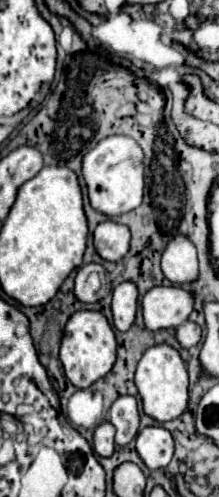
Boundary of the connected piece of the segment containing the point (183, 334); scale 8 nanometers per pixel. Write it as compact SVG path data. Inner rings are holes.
M184 322L176 328L176 338L182 344L182 348L192 348L200 342L202 338L202 328L196 322Z

